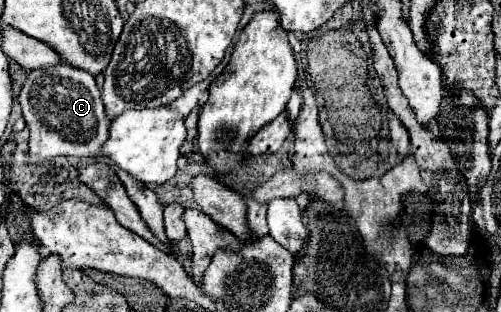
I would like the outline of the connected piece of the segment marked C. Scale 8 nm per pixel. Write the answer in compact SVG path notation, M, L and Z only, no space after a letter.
M66 63L30 71L24 89L18 95L22 105L22 117L30 129L30 159L32 163L42 163L50 157L70 155L70 157L94 157L102 163L114 167L106 157L102 157L102 143L108 137L110 119L106 117L100 89L88 71L70 67Z

